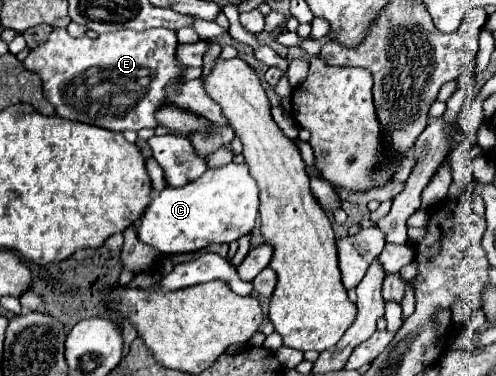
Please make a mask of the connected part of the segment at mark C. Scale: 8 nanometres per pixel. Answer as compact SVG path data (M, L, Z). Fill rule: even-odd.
M230 162L220 168L208 168L200 178L186 184L184 188L164 188L158 198L152 200L152 204L146 208L138 222L138 238L144 244L150 244L152 248L160 250L162 254L180 254L180 252L196 252L198 248L206 248L208 244L216 242L234 242L240 236L248 234L258 218L258 188L256 180L248 172L248 164L236 164Z

